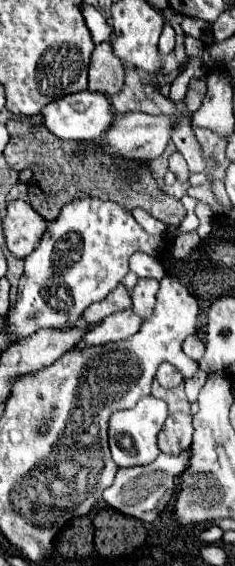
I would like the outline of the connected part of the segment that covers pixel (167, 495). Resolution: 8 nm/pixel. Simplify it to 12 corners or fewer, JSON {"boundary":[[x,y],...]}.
{"boundary":[[188,449],[118,469],[102,497],[152,523],[172,501]]}

